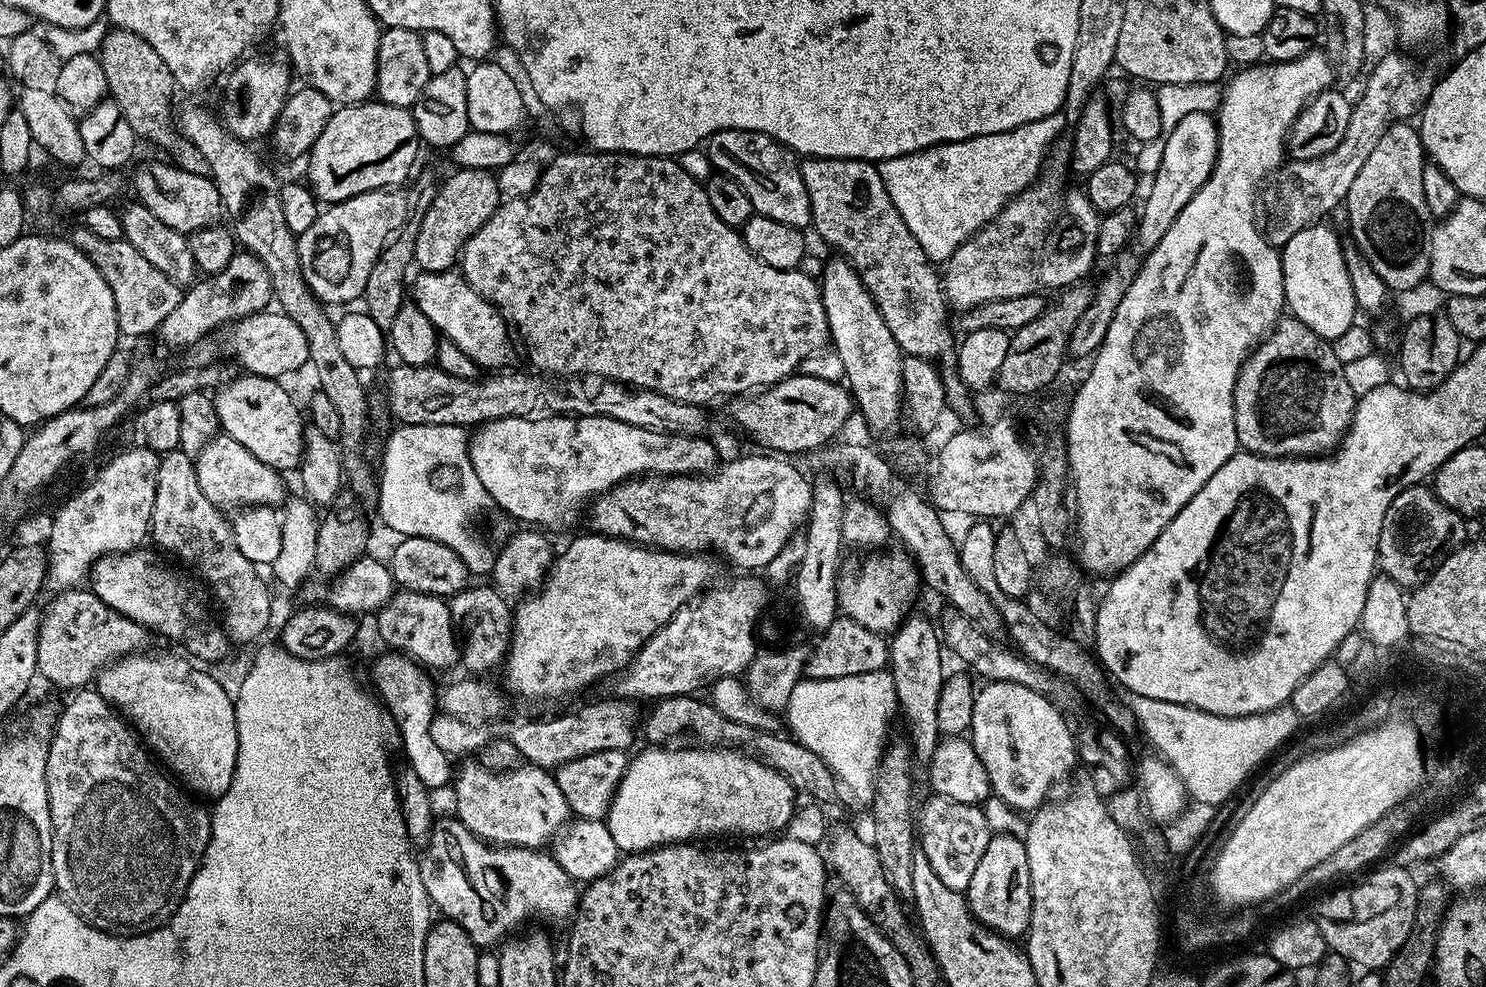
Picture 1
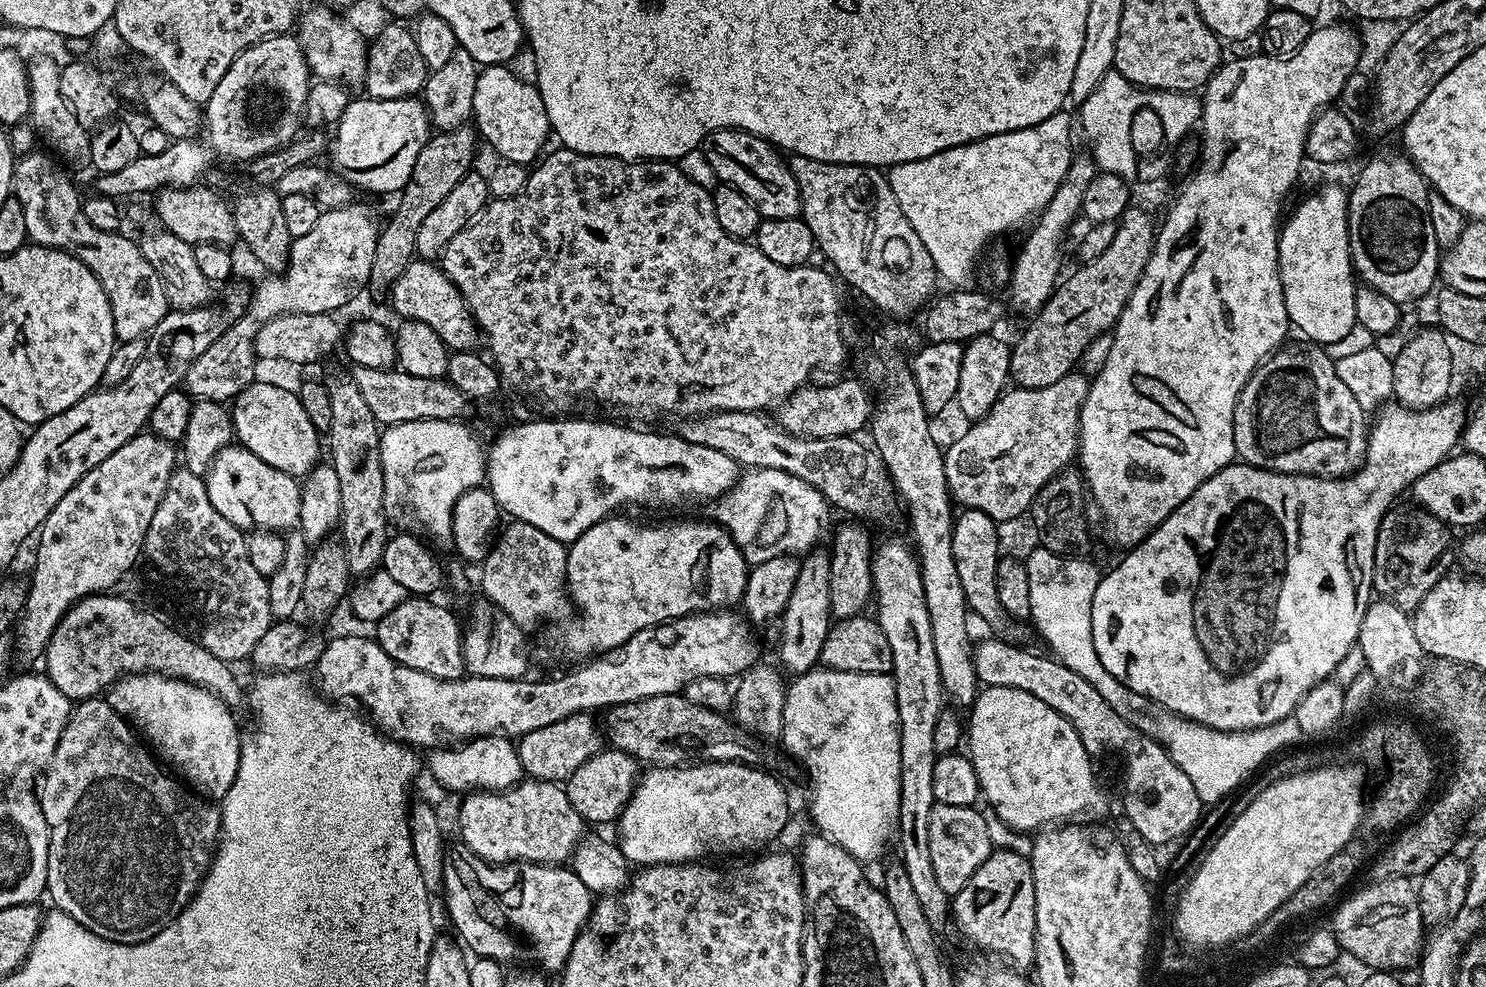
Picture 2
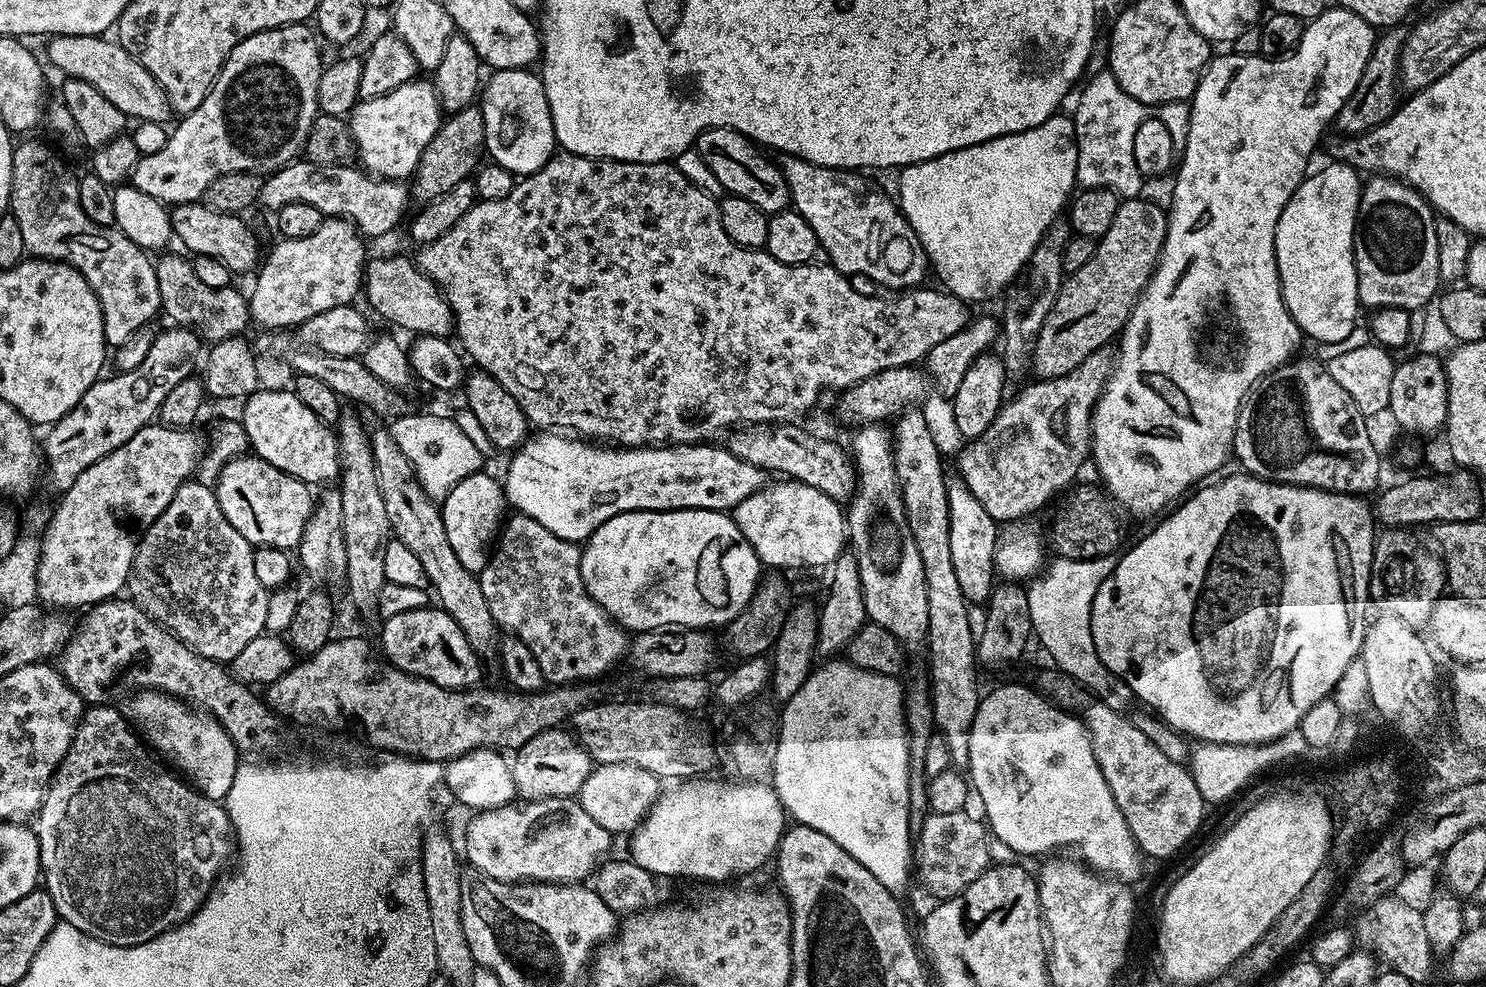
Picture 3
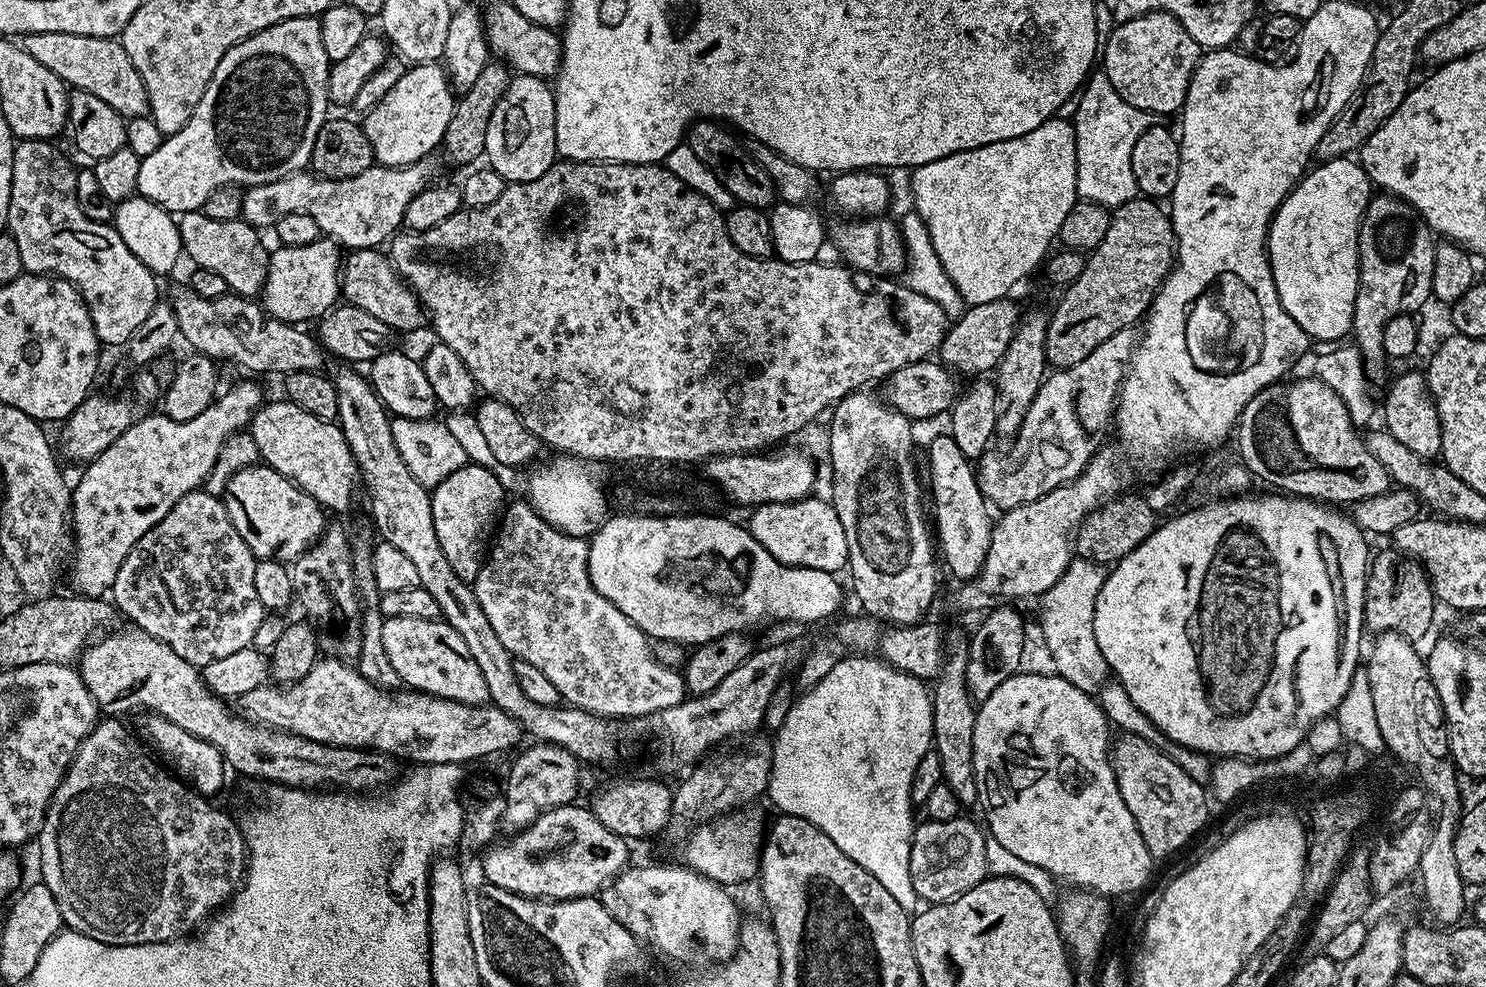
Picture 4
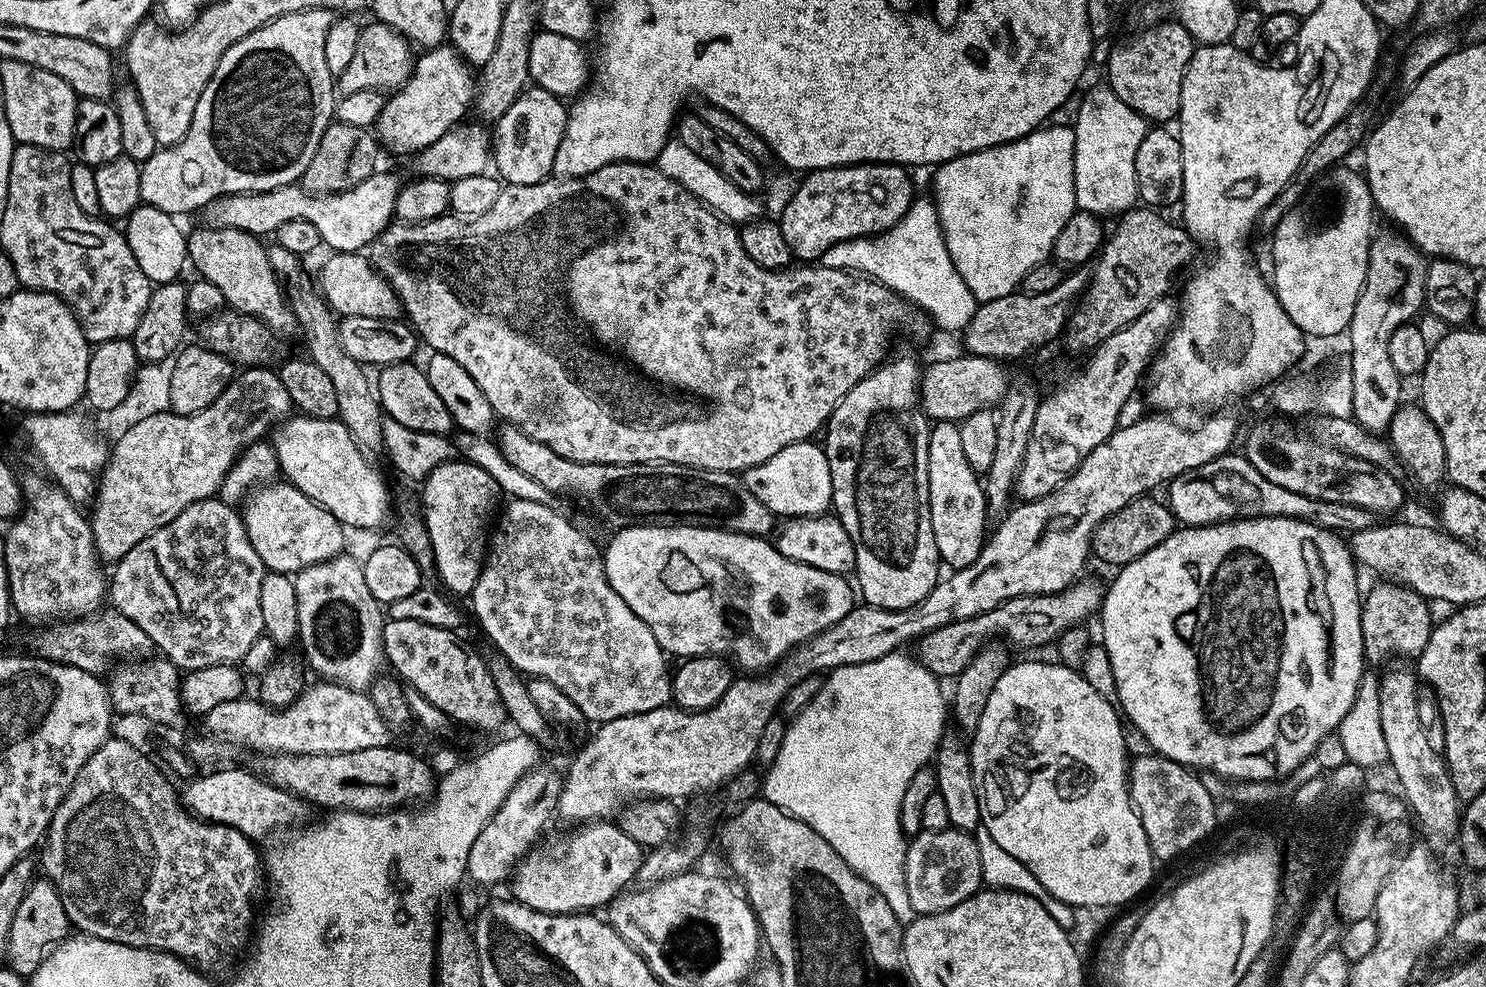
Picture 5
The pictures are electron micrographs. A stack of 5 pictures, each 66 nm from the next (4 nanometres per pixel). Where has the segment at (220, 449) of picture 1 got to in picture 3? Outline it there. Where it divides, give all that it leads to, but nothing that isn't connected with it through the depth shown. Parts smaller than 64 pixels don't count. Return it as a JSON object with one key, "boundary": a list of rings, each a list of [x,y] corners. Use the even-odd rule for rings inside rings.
{"boundary":[[[255,454],[230,461],[222,470],[214,491],[222,514],[226,514],[226,522],[230,522],[248,544],[264,548],[295,549],[316,503],[309,485]]]}

